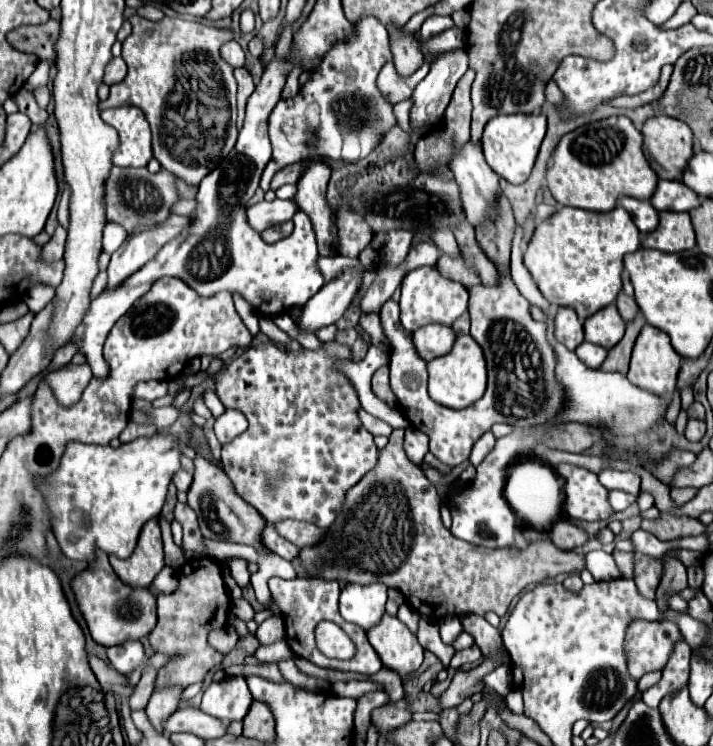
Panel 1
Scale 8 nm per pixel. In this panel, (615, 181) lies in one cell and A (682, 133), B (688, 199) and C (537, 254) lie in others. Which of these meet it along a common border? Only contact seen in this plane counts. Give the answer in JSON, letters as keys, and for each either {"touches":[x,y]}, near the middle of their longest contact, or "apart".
{"A":{"touches":[647,156]},"B":{"touches":[655,190]},"C":{"touches":[586,209]}}

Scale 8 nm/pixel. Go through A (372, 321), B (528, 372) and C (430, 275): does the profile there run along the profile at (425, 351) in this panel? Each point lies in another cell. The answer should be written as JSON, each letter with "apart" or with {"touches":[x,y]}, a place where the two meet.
{"A":"apart","B":{"touches":[416,349]},"C":{"touches":[432,323]}}

